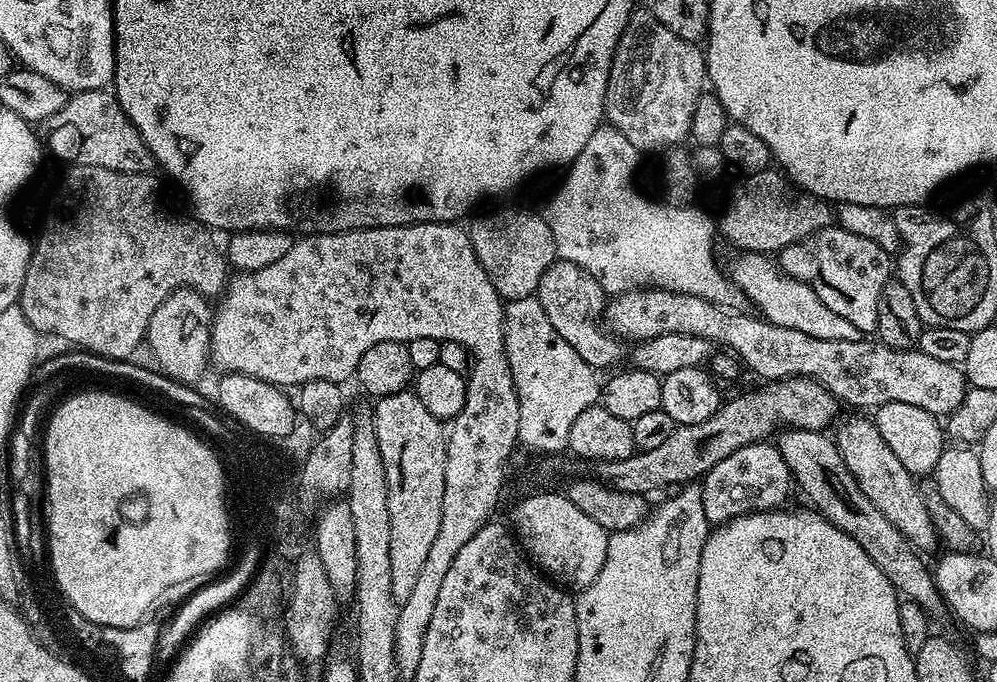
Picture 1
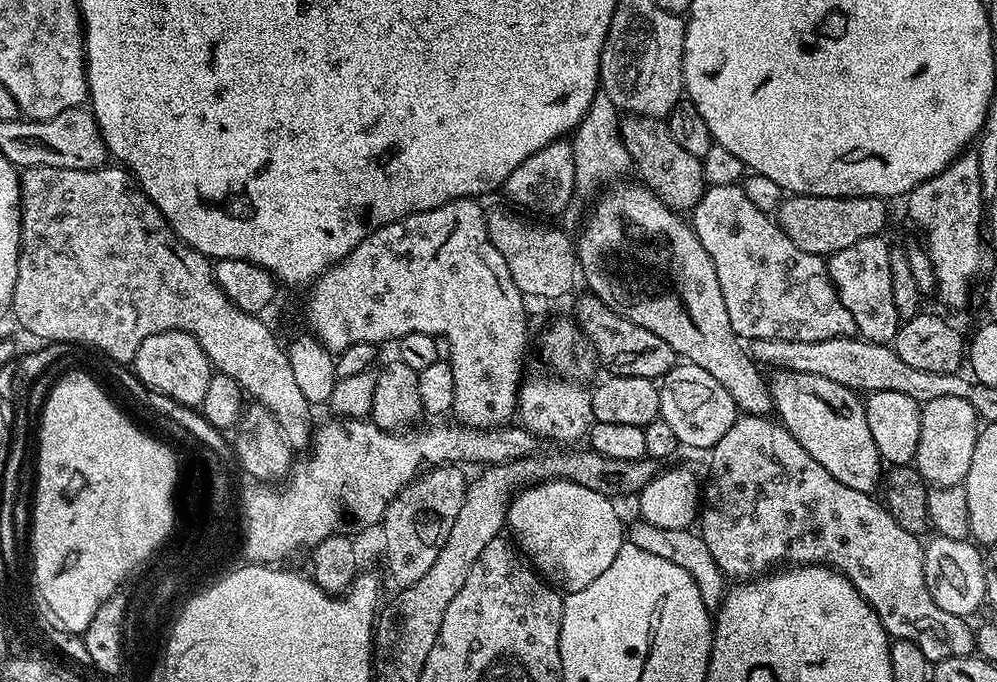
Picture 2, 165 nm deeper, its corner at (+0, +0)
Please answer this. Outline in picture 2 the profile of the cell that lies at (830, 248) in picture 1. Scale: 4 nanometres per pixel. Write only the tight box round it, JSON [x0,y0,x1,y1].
[826,235,902,345]

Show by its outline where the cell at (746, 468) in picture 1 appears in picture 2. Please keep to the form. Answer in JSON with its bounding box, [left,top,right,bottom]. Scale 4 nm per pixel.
[698,415,976,662]

